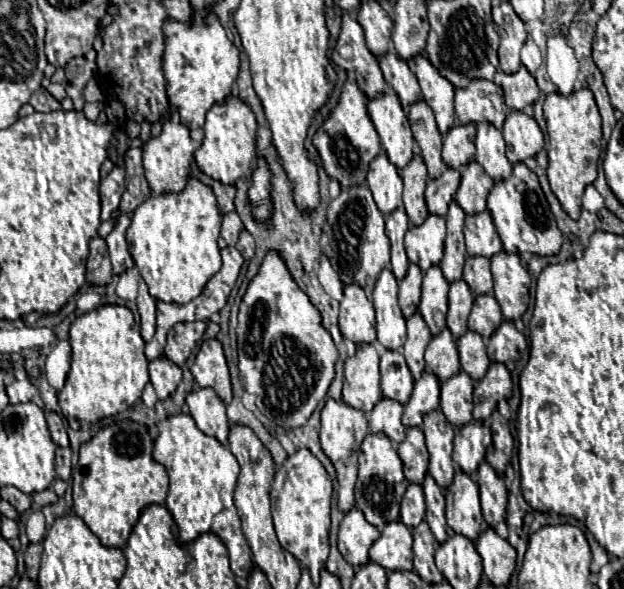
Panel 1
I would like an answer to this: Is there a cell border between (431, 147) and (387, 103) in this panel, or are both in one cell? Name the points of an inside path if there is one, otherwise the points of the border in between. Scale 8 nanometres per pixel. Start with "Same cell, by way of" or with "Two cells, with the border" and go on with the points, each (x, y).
Two cells, with the border (407, 109), (409, 124), (411, 125), (411, 130), (413, 131), (413, 136), (416, 140), (416, 150)

